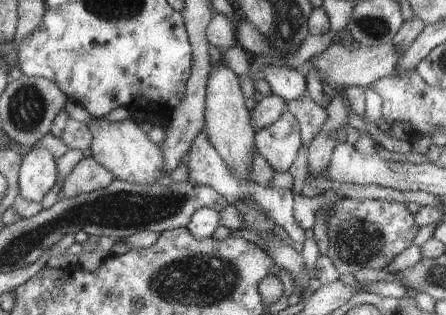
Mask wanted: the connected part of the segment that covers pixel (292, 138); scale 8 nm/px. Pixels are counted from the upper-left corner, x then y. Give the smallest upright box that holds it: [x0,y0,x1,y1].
[255,109,302,172]

